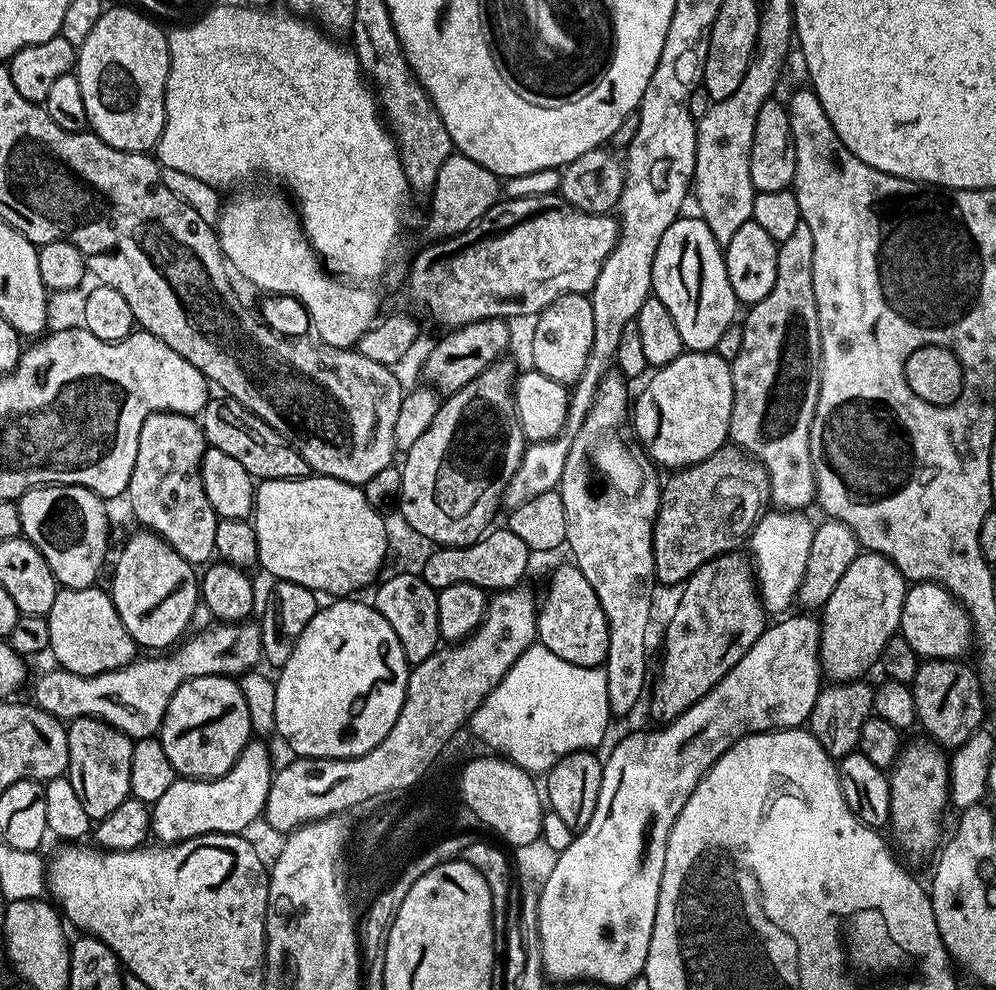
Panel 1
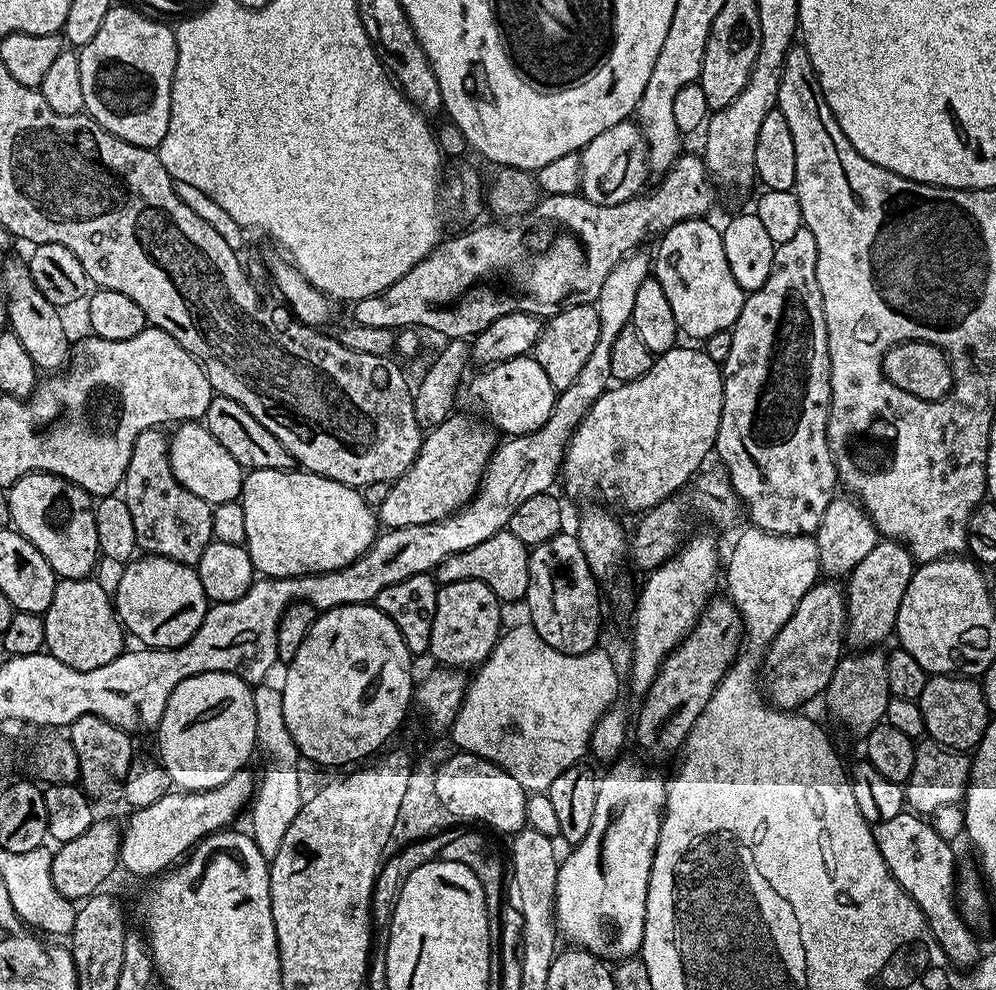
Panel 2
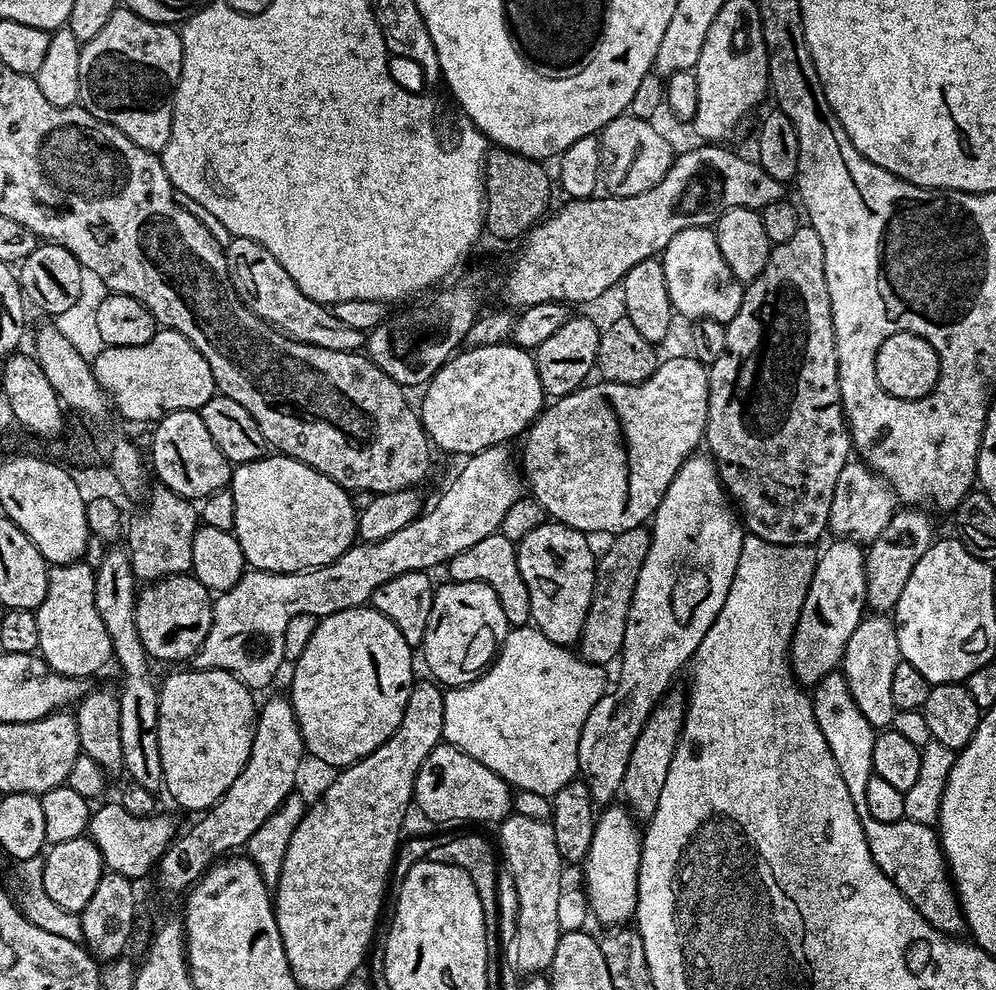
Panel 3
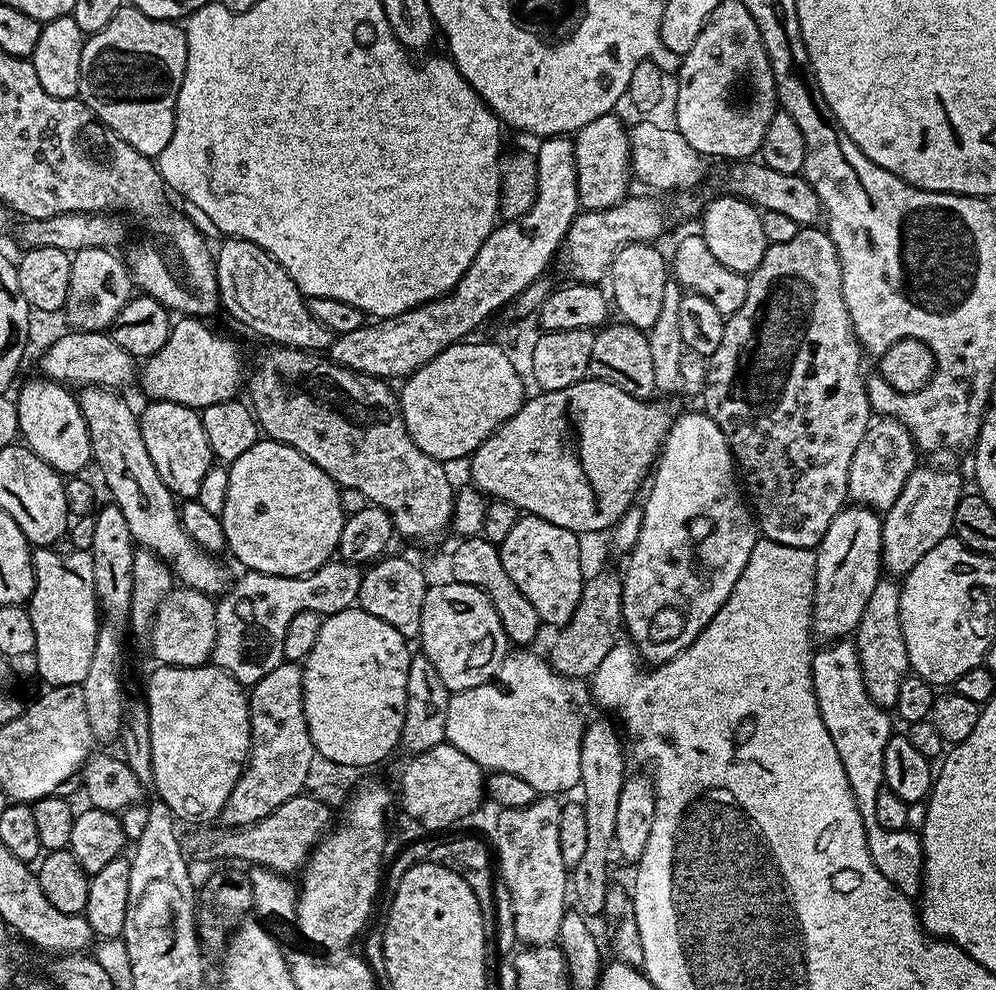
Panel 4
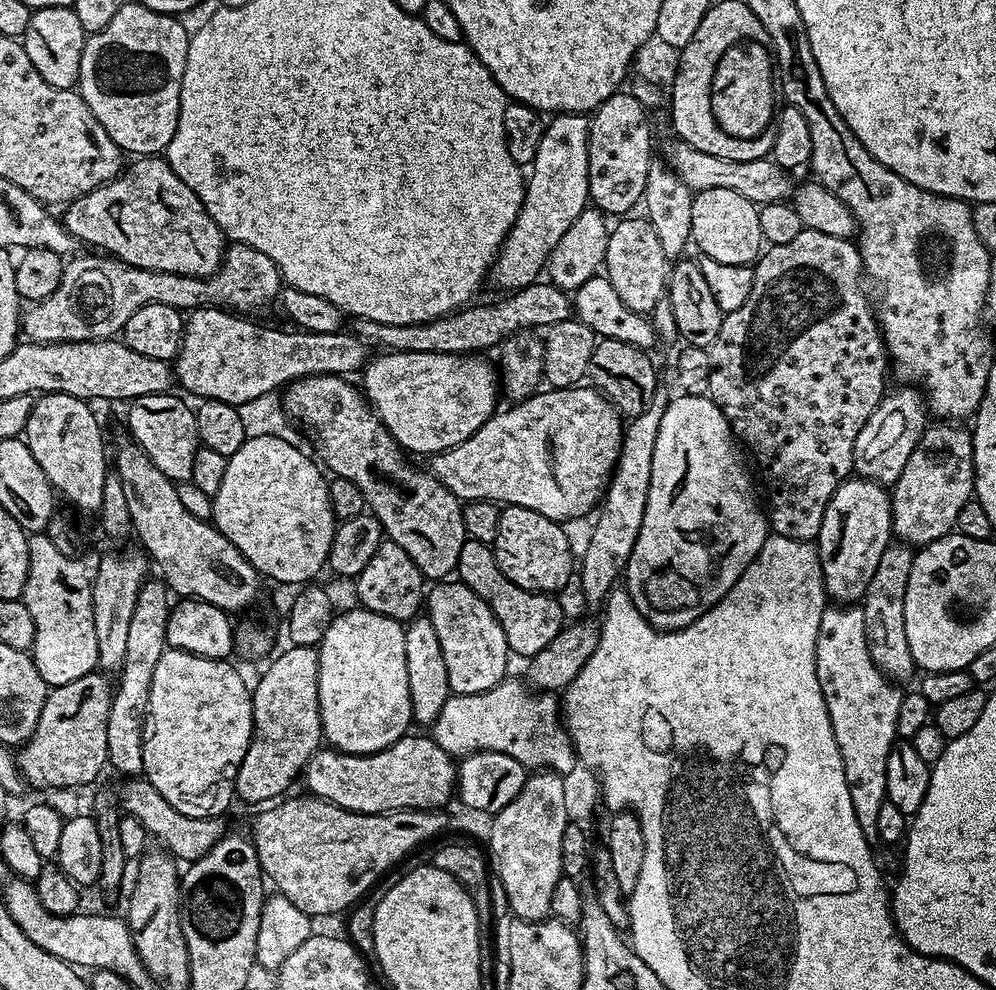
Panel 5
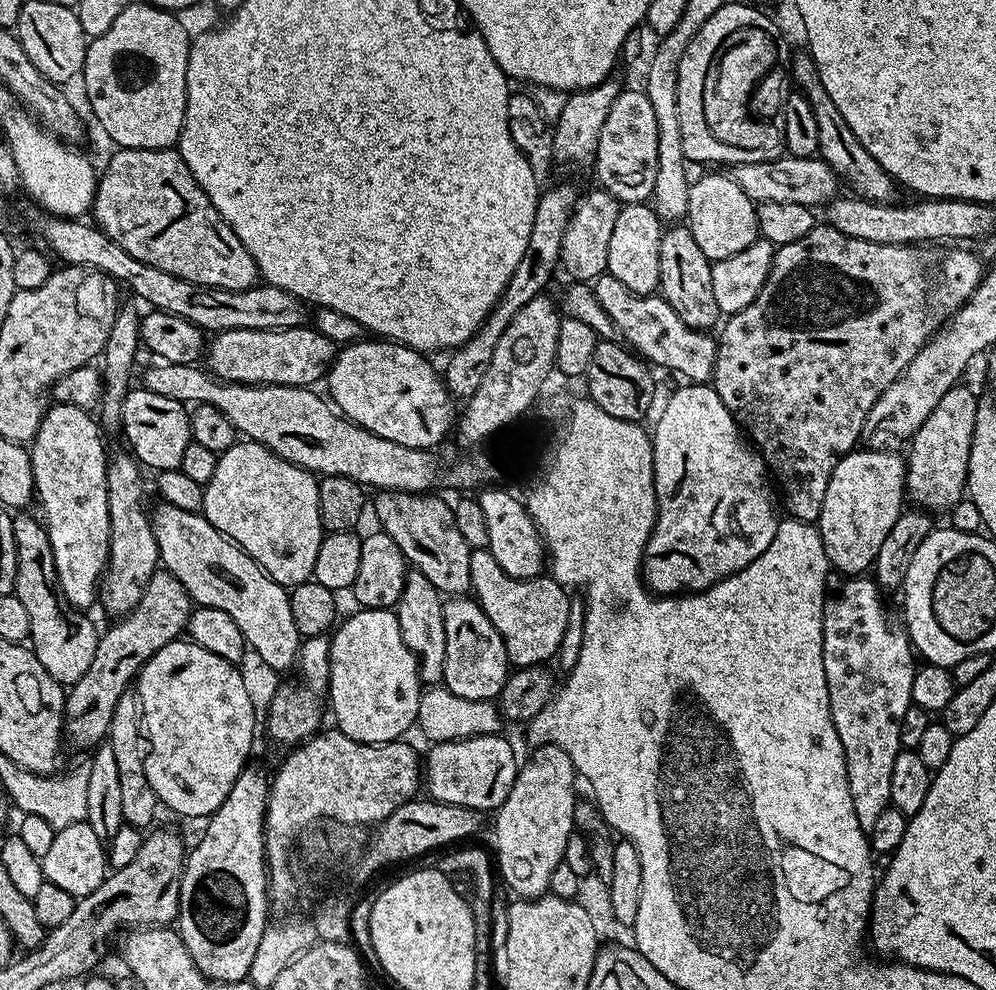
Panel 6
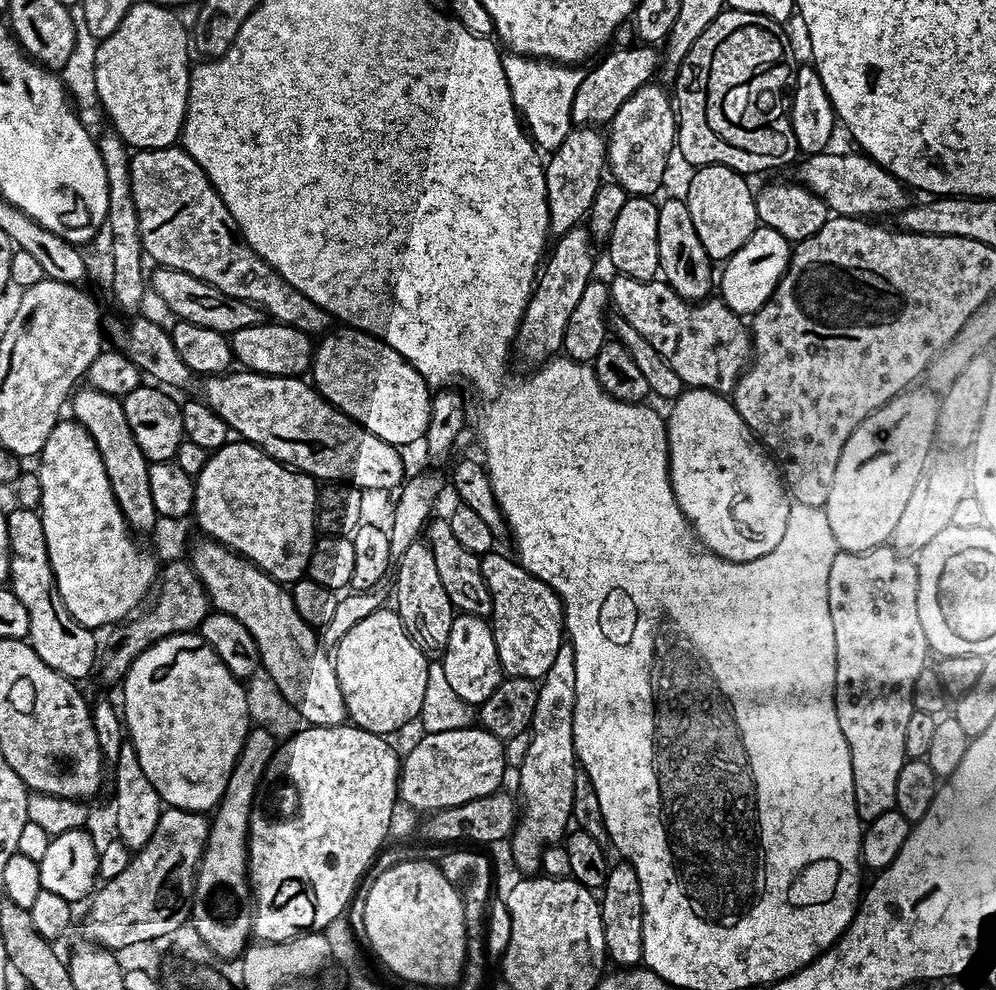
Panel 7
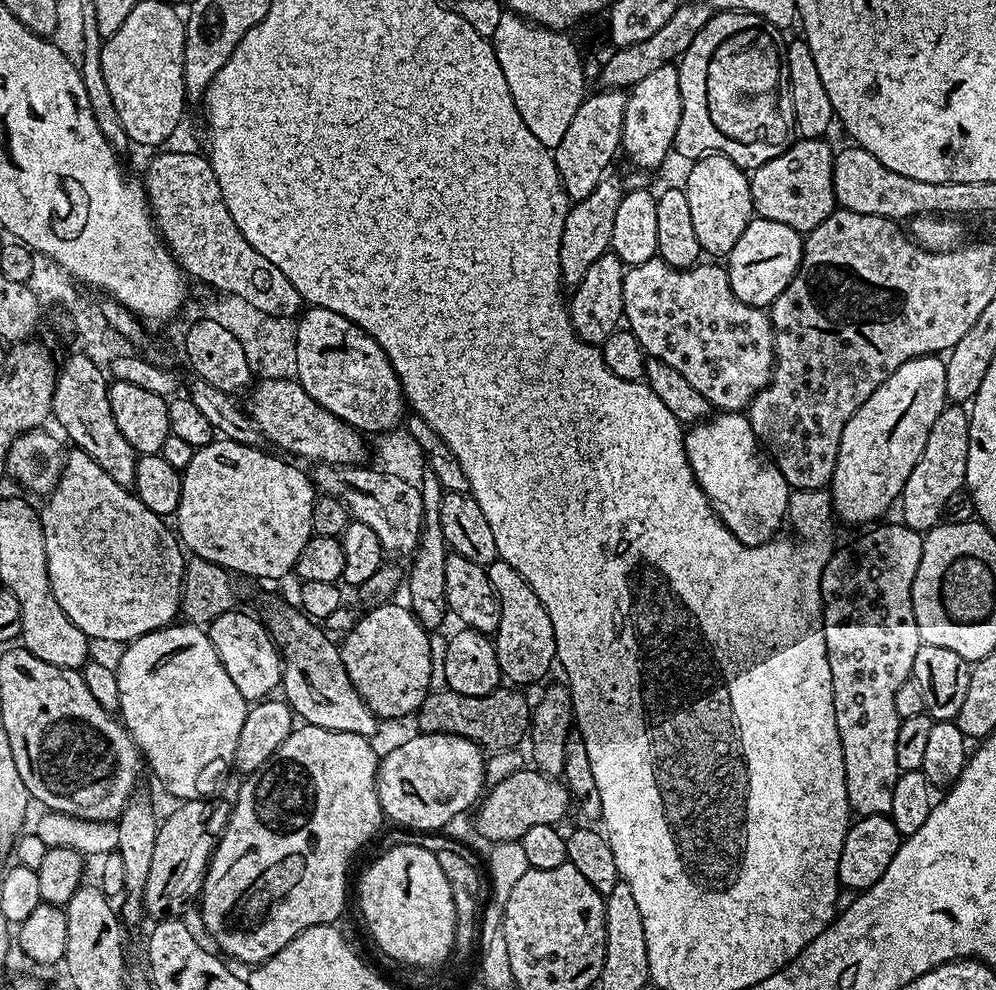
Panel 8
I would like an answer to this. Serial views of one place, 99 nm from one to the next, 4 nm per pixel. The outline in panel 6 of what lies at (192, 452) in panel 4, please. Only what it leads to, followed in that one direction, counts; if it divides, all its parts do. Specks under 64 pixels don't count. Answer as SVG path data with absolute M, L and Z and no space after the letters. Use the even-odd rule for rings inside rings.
M133 387L125 399L122 436L128 439L132 447L129 448L131 455L145 469L178 468L182 462L182 453L192 443L189 409L174 398L162 398L162 394L154 394L149 388Z

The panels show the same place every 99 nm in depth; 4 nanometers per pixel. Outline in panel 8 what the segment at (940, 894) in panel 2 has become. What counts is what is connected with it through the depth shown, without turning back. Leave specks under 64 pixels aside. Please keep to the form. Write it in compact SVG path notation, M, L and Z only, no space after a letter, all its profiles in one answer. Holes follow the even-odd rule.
M902 522L883 524L869 527L865 531L869 532L858 537L849 548L837 547L822 570L820 583L826 654L832 675L834 714L844 755L848 807L857 817L887 816L890 813L894 782L901 773L894 758L894 742L898 742L898 726L902 718L894 706L894 698L901 686L909 683L914 654L918 654L922 643L918 622L914 618L912 591L918 562L922 562L924 537Z

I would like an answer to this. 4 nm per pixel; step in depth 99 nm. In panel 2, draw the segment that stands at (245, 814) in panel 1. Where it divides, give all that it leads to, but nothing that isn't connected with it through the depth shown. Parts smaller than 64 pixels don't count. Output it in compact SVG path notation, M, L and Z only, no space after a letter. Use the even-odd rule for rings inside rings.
M248 770L232 775L222 786L205 792L169 790L158 802L137 808L128 821L123 821L120 833L119 867L132 876L155 878L171 869L181 858L206 836L229 827L228 824L240 811L249 807L254 796L254 782Z

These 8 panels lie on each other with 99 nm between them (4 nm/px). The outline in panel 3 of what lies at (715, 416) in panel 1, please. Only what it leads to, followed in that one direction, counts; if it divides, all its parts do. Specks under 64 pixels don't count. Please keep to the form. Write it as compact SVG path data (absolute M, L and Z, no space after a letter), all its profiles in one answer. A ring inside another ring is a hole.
M685 354L685 356L674 356L665 361L663 359L657 365L654 374L638 384L610 383L605 380L598 380L596 384L592 383L581 385L569 395L557 397L536 417L535 423L525 433L522 442L524 443L524 448L522 450L522 458L520 457L520 466L523 470L522 474L527 489L529 486L531 490L529 492L531 497L542 505L545 513L553 521L558 521L585 534L606 532L606 535L613 536L618 533L625 533L626 530L641 527L651 519L653 513L657 510L657 506L661 504L670 482L673 481L674 474L699 449L697 446L703 443L706 414L709 410L708 368L700 364L694 356Z

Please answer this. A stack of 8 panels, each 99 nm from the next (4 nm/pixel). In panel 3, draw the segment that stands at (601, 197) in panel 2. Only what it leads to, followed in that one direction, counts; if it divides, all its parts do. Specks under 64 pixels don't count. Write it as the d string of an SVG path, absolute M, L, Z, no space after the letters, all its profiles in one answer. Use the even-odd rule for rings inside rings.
M632 115L614 118L598 136L602 153L602 188L610 196L633 196L650 190L650 186L658 186L674 159L671 142L650 121Z

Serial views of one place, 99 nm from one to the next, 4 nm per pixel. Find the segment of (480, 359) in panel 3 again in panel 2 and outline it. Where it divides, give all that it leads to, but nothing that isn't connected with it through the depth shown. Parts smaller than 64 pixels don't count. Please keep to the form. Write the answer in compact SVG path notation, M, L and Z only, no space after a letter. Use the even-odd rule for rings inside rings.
M531 355L510 358L477 372L480 373L472 380L472 396L480 400L484 407L483 415L487 423L505 437L530 434L541 428L550 418L556 405L558 390L552 385L550 378L546 378L546 370L542 370L542 366L538 366Z

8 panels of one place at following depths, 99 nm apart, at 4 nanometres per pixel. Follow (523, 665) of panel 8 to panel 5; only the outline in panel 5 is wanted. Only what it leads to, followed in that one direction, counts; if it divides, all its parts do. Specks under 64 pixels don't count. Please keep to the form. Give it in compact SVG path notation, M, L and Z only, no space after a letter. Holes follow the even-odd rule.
M465 539L462 554L458 554L455 575L459 583L474 590L474 594L478 594L478 598L490 606L494 618L498 618L498 626L502 626L502 634L506 634L508 650L513 657L530 658L538 654L538 650L550 646L560 629L565 627L564 608L556 601L557 597L546 592L531 592L515 585L499 569L493 549L487 544Z

